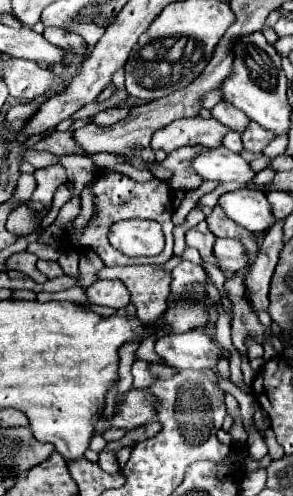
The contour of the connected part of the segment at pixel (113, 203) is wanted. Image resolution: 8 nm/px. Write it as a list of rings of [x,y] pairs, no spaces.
[[[111,173],[111,175],[103,175],[95,185],[93,185],[93,201],[95,201],[95,215],[89,221],[89,225],[83,229],[83,235],[79,237],[79,245],[83,249],[93,249],[109,267],[125,267],[125,265],[149,265],[151,257],[127,257],[123,253],[119,253],[107,239],[109,229],[113,227],[113,223],[117,221],[125,221],[125,219],[153,219],[159,221],[163,227],[163,235],[165,235],[165,249],[153,257],[153,265],[161,265],[167,259],[173,257],[173,221],[171,215],[175,211],[175,205],[171,201],[171,189],[165,181],[149,181],[149,183],[139,183],[129,179],[127,175],[121,173]]]

